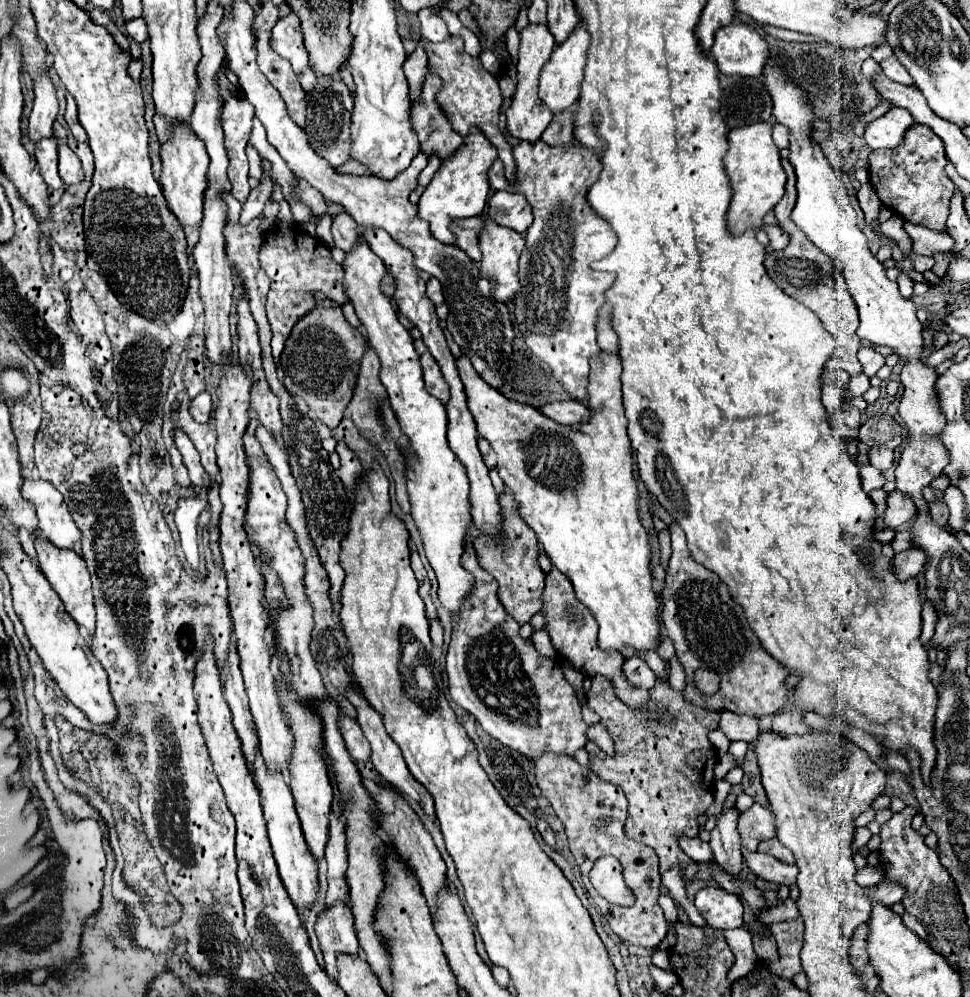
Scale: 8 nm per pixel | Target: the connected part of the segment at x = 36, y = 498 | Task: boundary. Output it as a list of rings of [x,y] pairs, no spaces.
[[[41,478],[23,480],[21,494],[35,506],[43,536],[47,536],[57,548],[81,552],[81,532],[73,522],[61,492],[51,482]]]

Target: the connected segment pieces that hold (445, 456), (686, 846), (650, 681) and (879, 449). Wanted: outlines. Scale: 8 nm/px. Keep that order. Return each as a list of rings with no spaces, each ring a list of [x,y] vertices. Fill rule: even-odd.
[[[359,240],[359,248],[349,252],[345,262],[345,292],[355,306],[355,312],[365,328],[365,334],[375,348],[381,360],[381,384],[387,390],[391,408],[409,436],[411,448],[417,454],[417,460],[407,460],[407,492],[411,500],[411,516],[421,532],[425,554],[429,558],[431,568],[435,570],[439,582],[439,602],[443,608],[457,616],[463,600],[473,590],[475,580],[471,572],[461,566],[465,554],[465,540],[471,530],[471,500],[469,500],[469,478],[463,464],[451,452],[445,430],[447,430],[447,414],[441,400],[431,396],[423,382],[423,368],[419,362],[419,354],[413,348],[413,338],[405,326],[399,324],[397,312],[391,300],[381,290],[381,282],[387,274],[387,268],[379,256],[371,252],[365,240]]]
[[[681,838],[679,846],[683,848],[683,852],[695,860],[697,864],[709,864],[713,860],[713,852],[711,846],[707,842],[701,842],[699,838]]]
[[[639,657],[626,659],[622,666],[627,681],[635,687],[653,688],[655,675],[646,662]]]
[[[875,446],[875,448],[869,448],[869,462],[871,462],[871,466],[875,466],[877,470],[885,472],[885,470],[889,470],[889,468],[895,464],[893,450],[887,448],[887,446]]]

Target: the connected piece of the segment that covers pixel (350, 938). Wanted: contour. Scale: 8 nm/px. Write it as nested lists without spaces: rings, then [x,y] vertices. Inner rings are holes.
[[[337,902],[319,916],[315,924],[315,934],[319,938],[319,946],[325,956],[325,972],[329,978],[337,980],[339,978],[337,956],[339,954],[359,956],[353,916],[351,910],[345,906],[345,902]]]

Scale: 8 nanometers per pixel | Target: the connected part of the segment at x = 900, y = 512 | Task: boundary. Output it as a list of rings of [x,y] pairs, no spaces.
[[[893,490],[887,496],[887,508],[883,516],[883,524],[887,528],[897,528],[905,522],[909,522],[915,516],[915,504],[909,496],[903,496],[903,492]]]

